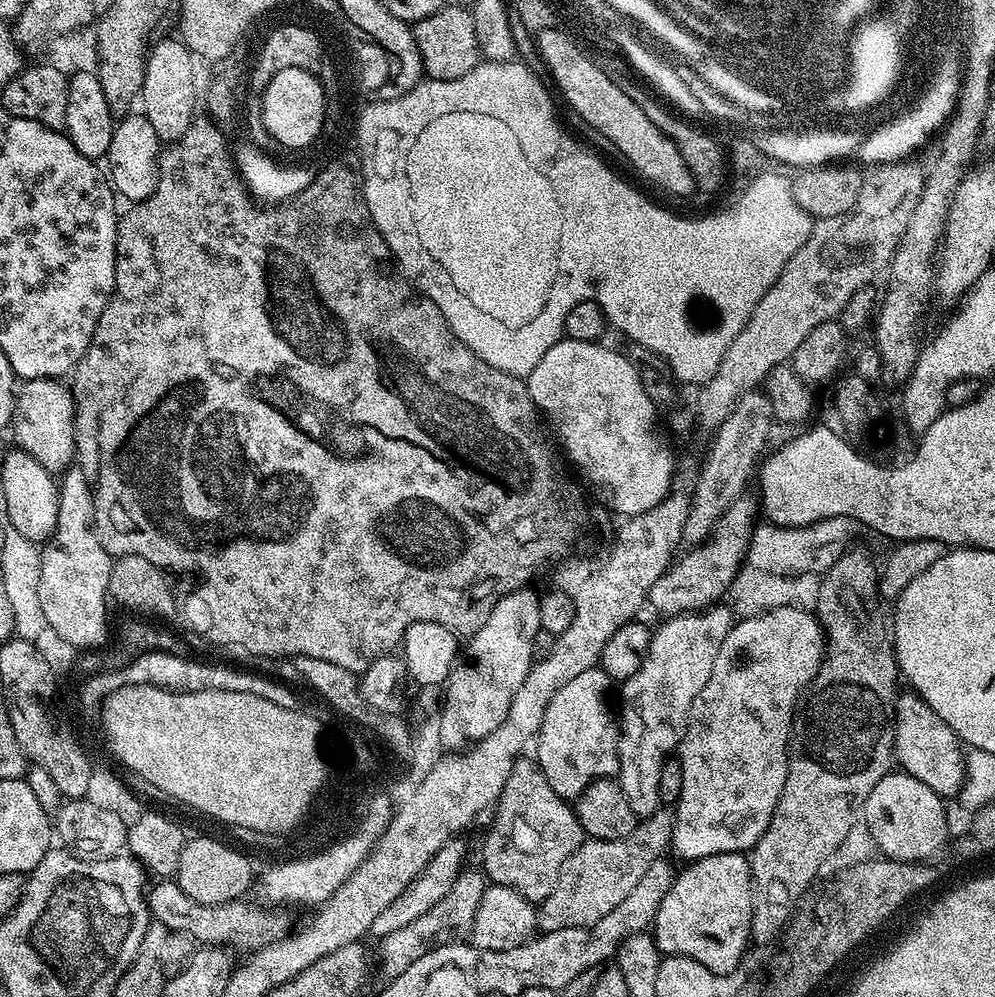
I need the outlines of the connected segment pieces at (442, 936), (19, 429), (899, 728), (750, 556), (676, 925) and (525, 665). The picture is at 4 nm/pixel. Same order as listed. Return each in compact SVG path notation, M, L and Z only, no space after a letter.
M461 871L459 878L450 886L446 898L438 902L431 910L426 910L422 918L414 918L410 926L402 926L402 930L394 930L389 936L383 937L380 944L380 972L385 981L393 980L410 962L418 962L422 954L434 950L443 944L451 944L467 937L472 930L474 914L478 914L478 906L482 902L482 894L486 887L486 877L483 871Z
M59 379L26 380L19 385L16 398L16 411L12 417L10 432L16 435L15 447L21 452L30 454L36 461L53 474L63 474L73 467L76 456L76 428L72 423L76 420L76 404L73 393L67 383Z
M911 690L901 691L896 697L896 742L894 745L894 756L899 767L907 772L909 776L918 778L918 782L926 782L930 790L937 792L941 798L949 798L964 784L964 752L960 737L930 710L930 706L921 696Z
M832 516L829 520L815 520L805 528L783 528L780 524L771 522L757 523L752 532L752 537L748 540L748 550L746 564L755 570L764 570L769 574L796 576L800 574L810 574L815 572L823 574L842 558L842 554L853 547L856 536L857 521L850 519L848 516Z
M727 852L726 854L714 854L701 860L693 860L684 869L681 867L676 873L676 880L670 886L666 898L662 898L662 906L658 906L658 914L652 922L650 929L653 940L656 941L657 950L664 956L685 956L694 962L702 962L706 970L710 970L718 978L725 978L740 964L744 951L750 948L750 937L752 934L752 865L747 855L738 852Z
M525 586L507 592L494 606L494 610L490 610L490 618L486 618L484 625L467 641L468 649L465 652L463 649L462 662L453 667L442 692L442 707L439 714L441 746L444 750L464 750L475 745L476 741L486 738L486 734L498 730L498 726L502 726L502 722L507 718L510 702L518 686L526 682L526 674L532 669L534 638L541 628L540 596L532 593L532 590L531 587Z

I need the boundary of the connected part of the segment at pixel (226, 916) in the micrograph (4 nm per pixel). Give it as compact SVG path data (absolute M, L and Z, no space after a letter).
M160 878L157 884L147 889L148 910L152 920L162 922L169 932L185 932L204 946L227 946L229 949L264 948L276 940L289 935L288 920L280 913L259 903L247 904L247 899L231 900L225 904L203 904L194 902L181 890L172 878Z

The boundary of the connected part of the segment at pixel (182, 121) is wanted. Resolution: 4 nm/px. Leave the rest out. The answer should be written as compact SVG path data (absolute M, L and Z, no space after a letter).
M157 39L151 45L150 55L147 57L144 65L144 87L142 89L142 101L144 100L144 108L142 114L154 126L154 130L158 134L161 142L175 142L182 138L182 134L186 134L186 130L194 122L192 111L196 108L196 100L198 104L198 92L196 96L196 64L194 53L183 39L176 40L160 40Z

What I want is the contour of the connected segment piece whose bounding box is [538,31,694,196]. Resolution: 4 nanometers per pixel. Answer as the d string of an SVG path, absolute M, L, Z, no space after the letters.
M544 31L544 49L538 52L538 56L539 59L544 60L549 74L556 79L556 84L560 87L565 102L590 127L597 128L650 183L657 184L658 187L665 188L666 191L673 192L676 196L684 196L688 191L693 191L692 175L678 146L664 132L660 132L658 126L654 126L654 122L650 122L650 118L646 118L646 114L642 114L642 110L638 110L638 106L634 106L634 102L630 102L630 98L626 98L626 94L622 94L620 87L612 82L607 74L596 66L586 54L582 54L581 50L568 44L568 40L564 40L562 36L556 36L556 32Z

